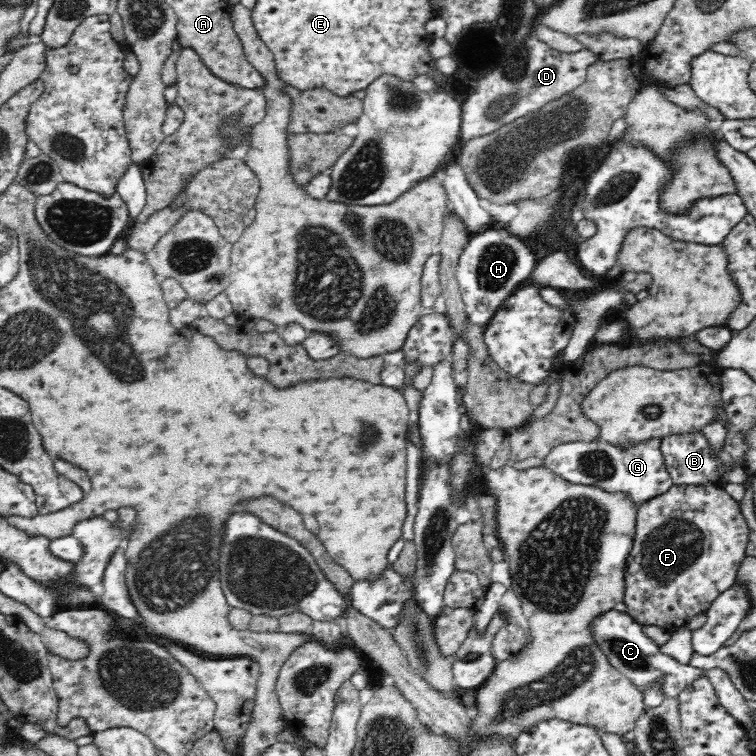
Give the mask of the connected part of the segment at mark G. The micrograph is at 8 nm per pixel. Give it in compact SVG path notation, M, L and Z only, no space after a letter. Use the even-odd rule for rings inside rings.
M660 437L647 438L631 445L615 445L600 439L565 441L551 448L543 458L543 464L574 484L601 488L612 495L626 495L634 506L640 507L643 502L672 488L673 480L664 461L661 444Z

